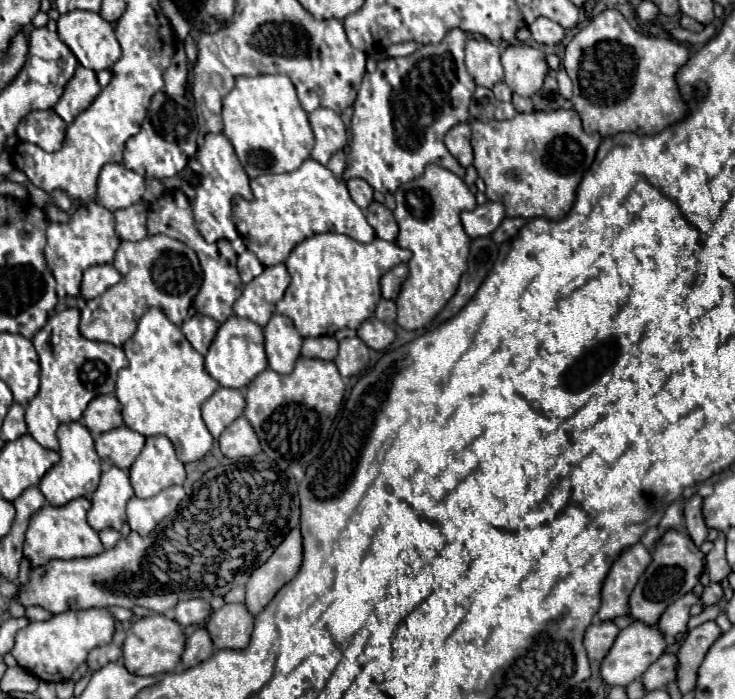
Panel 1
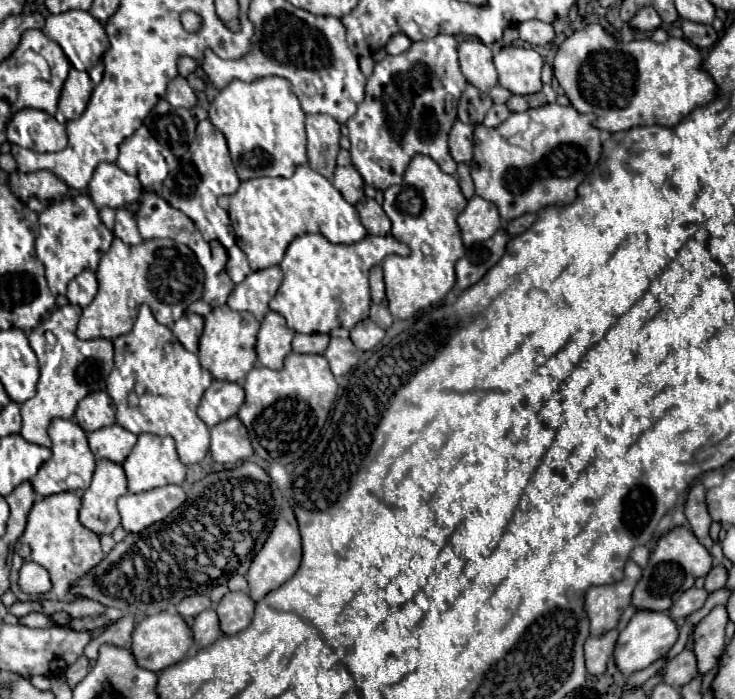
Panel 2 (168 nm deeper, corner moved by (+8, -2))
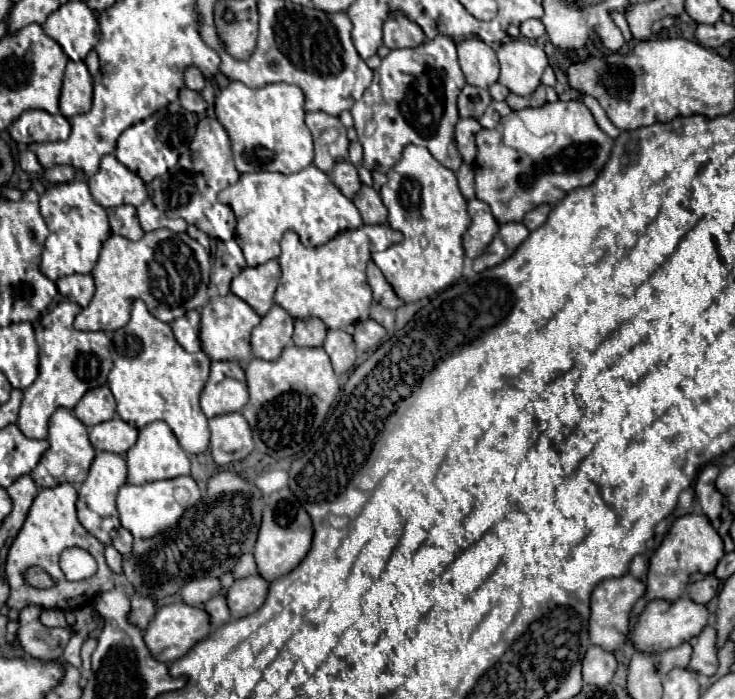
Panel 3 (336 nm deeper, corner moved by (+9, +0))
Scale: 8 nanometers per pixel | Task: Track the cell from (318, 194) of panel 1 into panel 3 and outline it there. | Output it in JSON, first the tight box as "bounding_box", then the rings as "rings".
{"bounding_box":[219,165,363,267],"rings":[[[307,165],[305,169],[283,175],[283,173],[243,173],[235,185],[229,185],[219,201],[225,201],[237,217],[237,235],[241,239],[241,247],[249,267],[257,267],[271,259],[279,257],[279,243],[285,231],[297,231],[301,241],[309,247],[325,245],[339,233],[347,229],[359,229],[363,219],[353,205],[315,165]]]}

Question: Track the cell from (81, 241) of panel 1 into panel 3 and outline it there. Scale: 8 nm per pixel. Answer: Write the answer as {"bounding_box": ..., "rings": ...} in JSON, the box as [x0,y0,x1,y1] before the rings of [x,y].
{"bounding_box":[41,181,111,281],"rings":[[[69,181],[49,187],[41,197],[41,215],[49,227],[49,237],[41,253],[41,273],[51,281],[73,273],[91,273],[103,241],[111,235],[111,227],[107,211],[93,201],[87,183]]]}

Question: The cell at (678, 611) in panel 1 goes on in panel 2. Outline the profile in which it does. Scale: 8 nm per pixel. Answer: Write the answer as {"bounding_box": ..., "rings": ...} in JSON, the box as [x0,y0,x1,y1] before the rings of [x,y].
{"bounding_box":[670,587,710,619],"rings":[[[698,587],[688,589],[688,591],[674,603],[674,607],[670,609],[670,615],[672,615],[674,619],[688,617],[690,613],[698,611],[698,609],[704,605],[704,601],[708,599],[708,595],[710,595],[710,593],[708,593],[706,589],[698,589]]]}

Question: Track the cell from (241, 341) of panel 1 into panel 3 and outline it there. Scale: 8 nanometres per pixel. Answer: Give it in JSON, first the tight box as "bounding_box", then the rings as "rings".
{"bounding_box":[201,293,261,363],"rings":[[[233,293],[221,297],[211,297],[209,303],[201,309],[201,349],[211,361],[239,361],[247,363],[251,357],[251,329],[259,325],[261,317]]]}

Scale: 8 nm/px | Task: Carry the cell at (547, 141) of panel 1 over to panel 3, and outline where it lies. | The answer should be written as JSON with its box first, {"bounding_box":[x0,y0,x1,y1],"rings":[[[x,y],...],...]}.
{"bounding_box":[473,99,613,223],"rings":[[[559,99],[539,109],[512,111],[501,119],[502,124],[503,122],[504,133],[502,135],[499,129],[481,129],[477,133],[477,157],[473,163],[477,199],[489,203],[491,213],[495,215],[499,223],[521,221],[527,211],[543,203],[555,205],[557,201],[565,197],[565,193],[577,187],[591,185],[597,173],[601,171],[601,167],[607,163],[611,147],[613,147],[613,139],[609,139],[597,127],[591,111],[581,101],[561,101]]]}

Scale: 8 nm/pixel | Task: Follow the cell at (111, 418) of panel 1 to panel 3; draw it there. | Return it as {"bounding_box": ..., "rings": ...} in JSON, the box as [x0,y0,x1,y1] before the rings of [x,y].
{"bounding_box":[73,385,115,427],"rings":[[[105,385],[95,387],[95,389],[91,389],[91,393],[85,393],[83,401],[79,401],[79,405],[75,405],[73,413],[87,427],[113,419],[115,417],[115,399],[113,399],[109,387],[105,387]]]}

